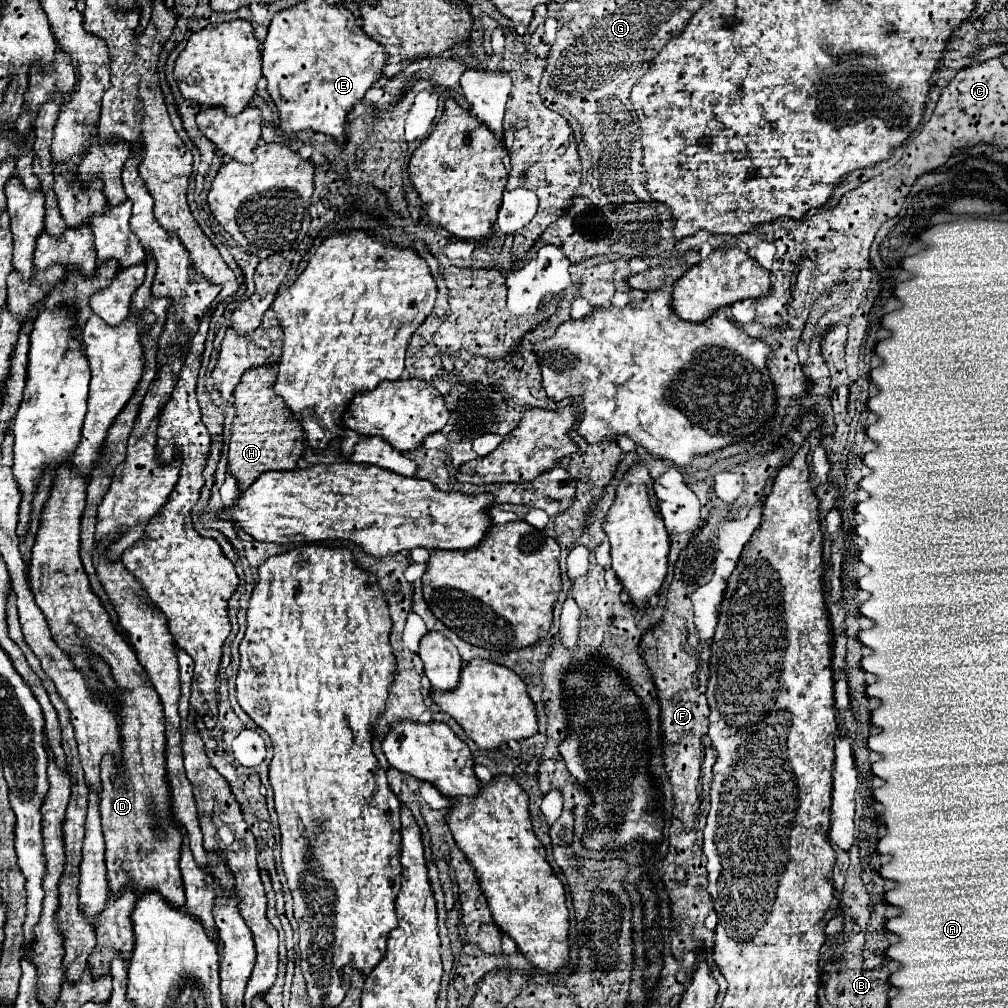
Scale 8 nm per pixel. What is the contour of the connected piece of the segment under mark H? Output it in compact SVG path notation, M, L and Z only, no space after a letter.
M257 368L243 374L239 388L235 388L233 408L235 418L231 424L231 442L227 456L227 470L237 480L239 490L247 490L257 476L267 470L293 470L305 452L303 430L299 428L293 412L275 396L275 368Z

